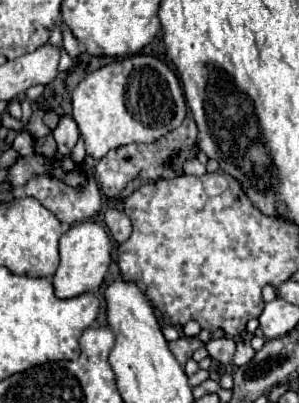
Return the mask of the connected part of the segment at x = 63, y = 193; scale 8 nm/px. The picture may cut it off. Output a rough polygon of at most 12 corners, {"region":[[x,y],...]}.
{"region":[[36,175],[22,189],[66,225],[102,207],[94,177],[70,187]]}

